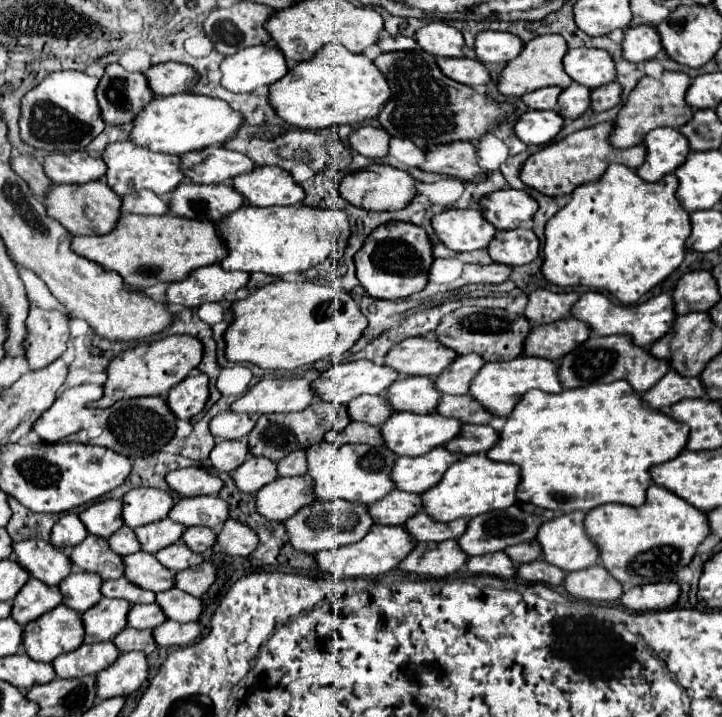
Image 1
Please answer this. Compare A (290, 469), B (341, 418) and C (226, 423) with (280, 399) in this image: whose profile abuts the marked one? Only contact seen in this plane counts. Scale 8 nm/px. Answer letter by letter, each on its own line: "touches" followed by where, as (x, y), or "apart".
A: apart
B: touches (287, 412)
C: touches (243, 412)

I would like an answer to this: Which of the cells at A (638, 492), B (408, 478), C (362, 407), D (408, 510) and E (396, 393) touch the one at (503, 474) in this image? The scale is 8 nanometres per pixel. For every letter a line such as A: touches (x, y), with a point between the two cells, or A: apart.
A: touches (508, 463)
B: touches (441, 476)
C: apart
D: touches (421, 502)
E: apart

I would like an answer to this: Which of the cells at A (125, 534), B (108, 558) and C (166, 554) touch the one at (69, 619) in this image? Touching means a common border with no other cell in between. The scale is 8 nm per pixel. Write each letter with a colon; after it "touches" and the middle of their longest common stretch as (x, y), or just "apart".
A: apart
B: apart
C: apart

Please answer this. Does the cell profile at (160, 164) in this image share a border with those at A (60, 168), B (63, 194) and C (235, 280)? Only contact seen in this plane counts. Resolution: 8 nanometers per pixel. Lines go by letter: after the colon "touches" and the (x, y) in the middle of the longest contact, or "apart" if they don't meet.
A: touches (105, 165)
B: touches (111, 188)
C: apart

